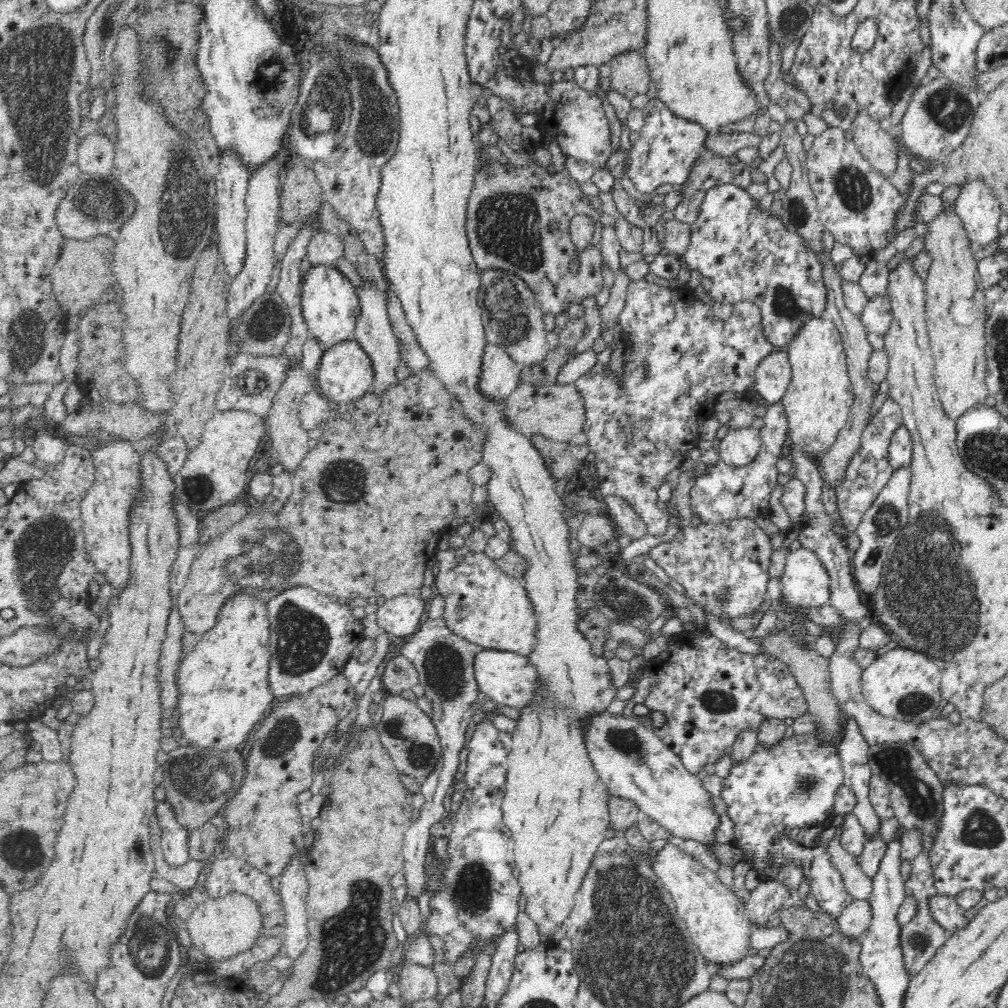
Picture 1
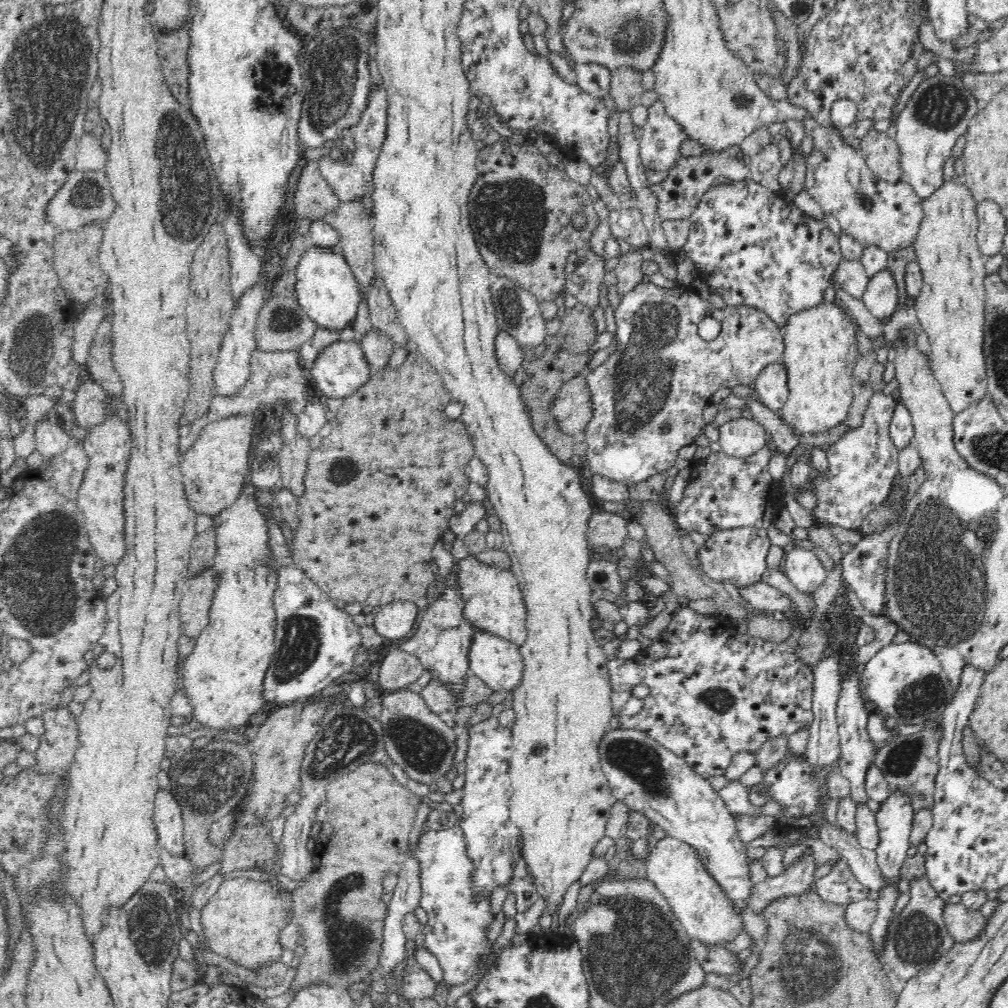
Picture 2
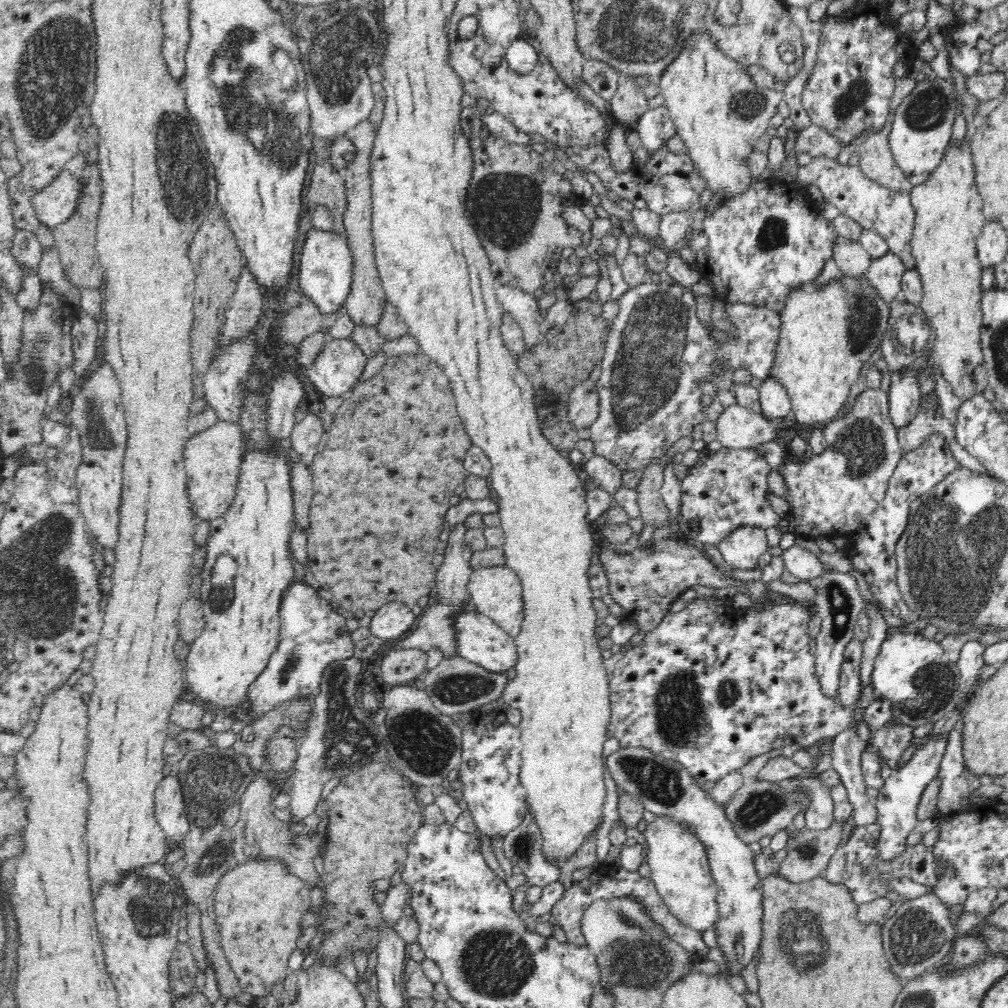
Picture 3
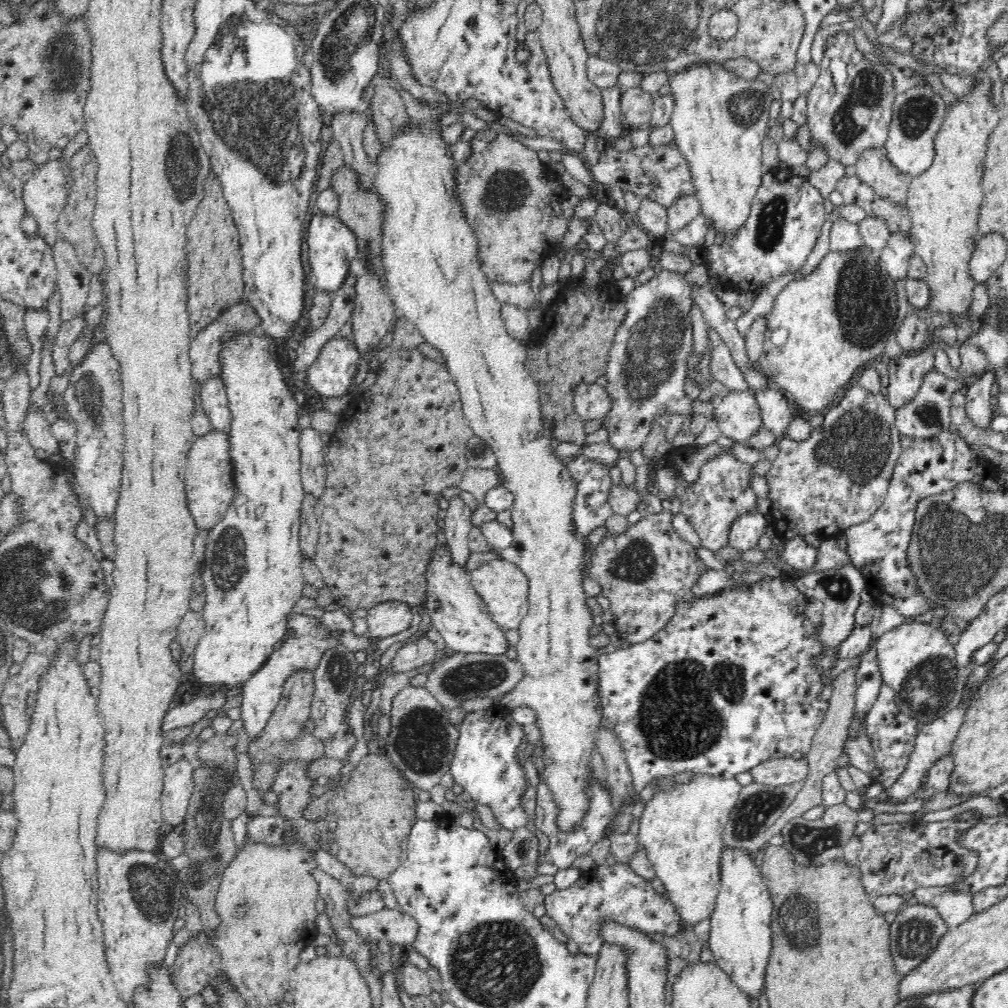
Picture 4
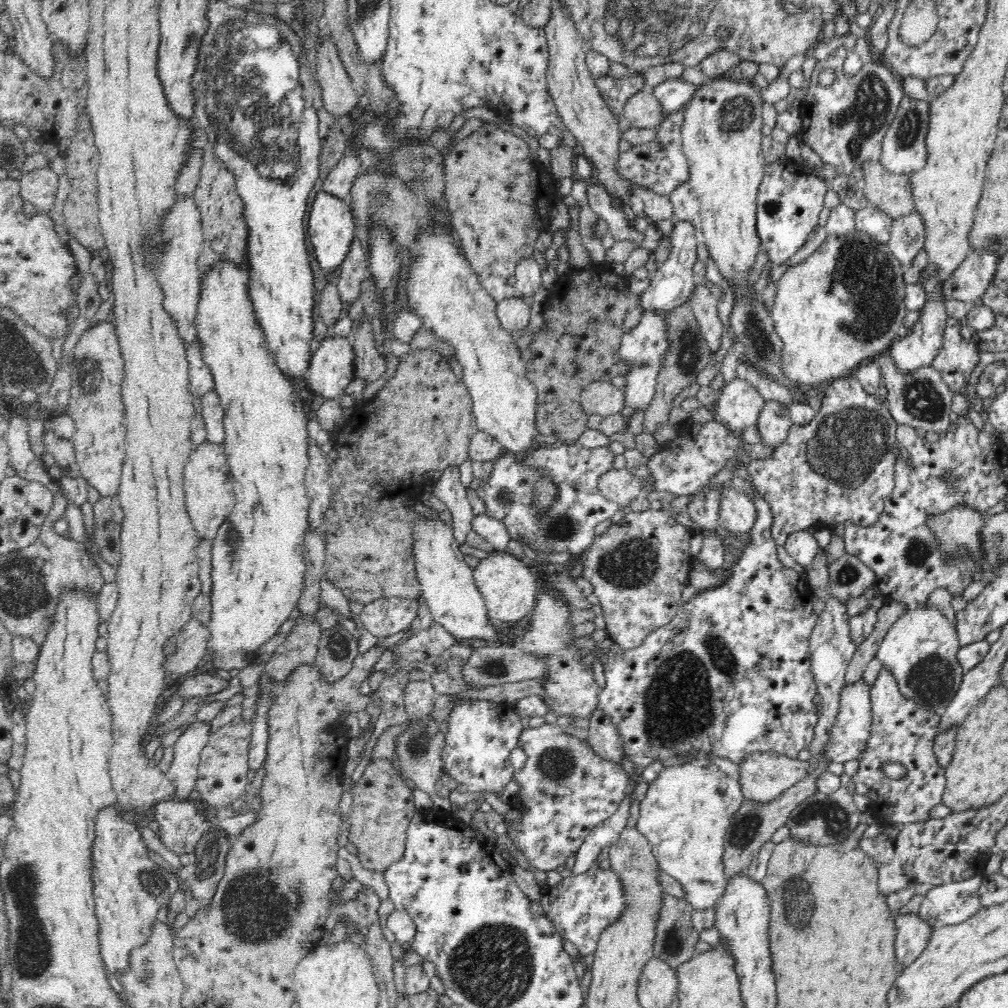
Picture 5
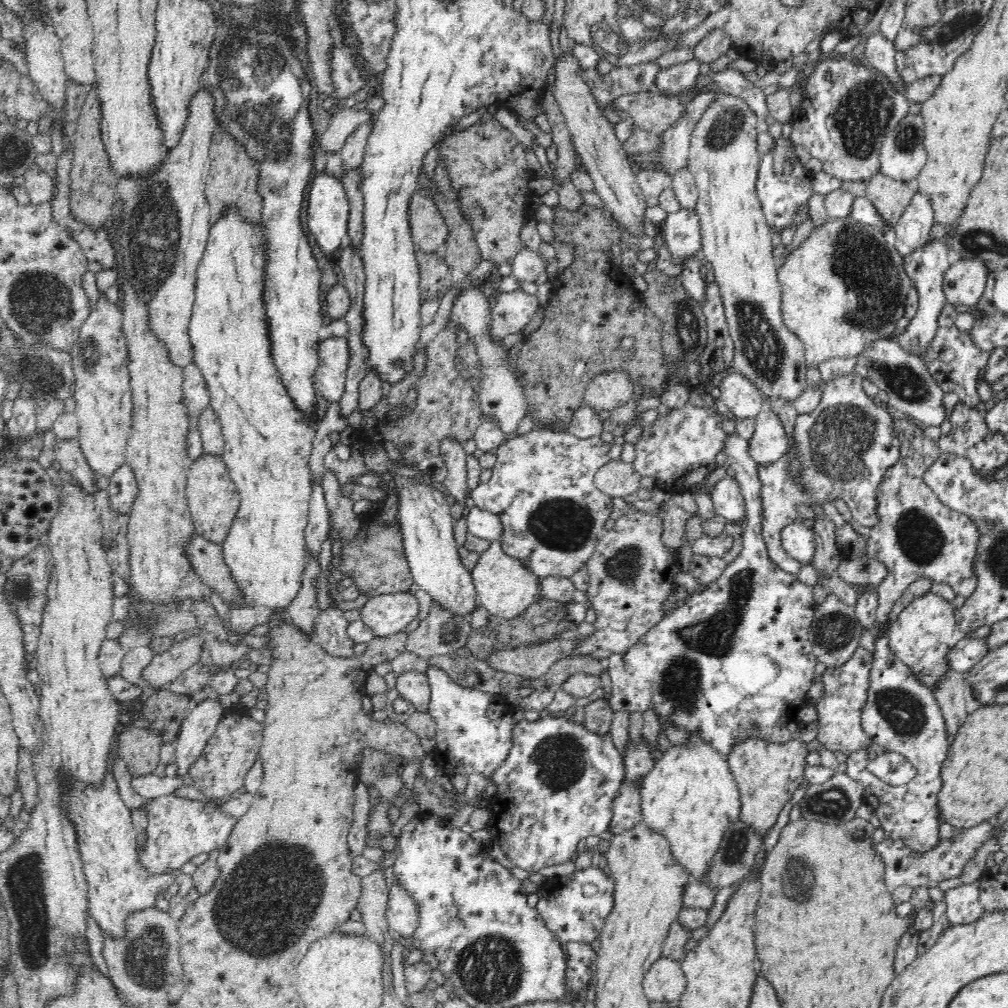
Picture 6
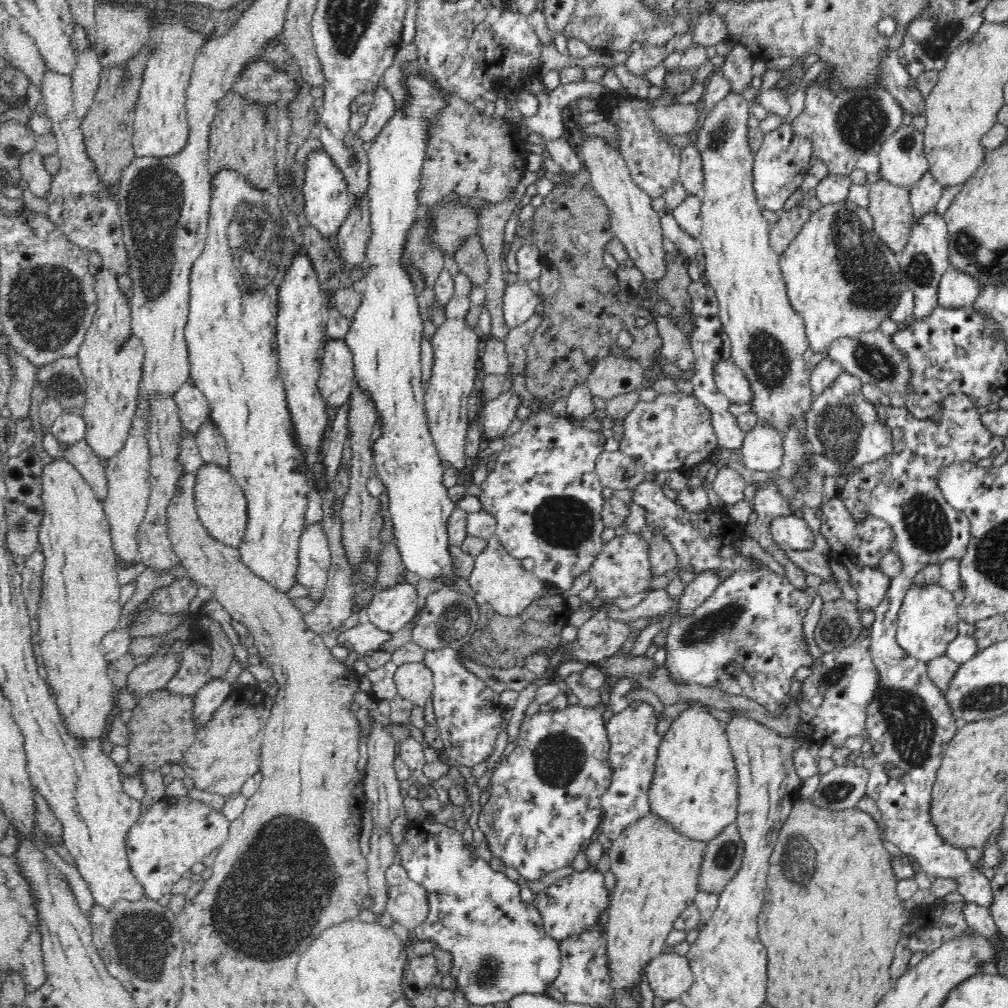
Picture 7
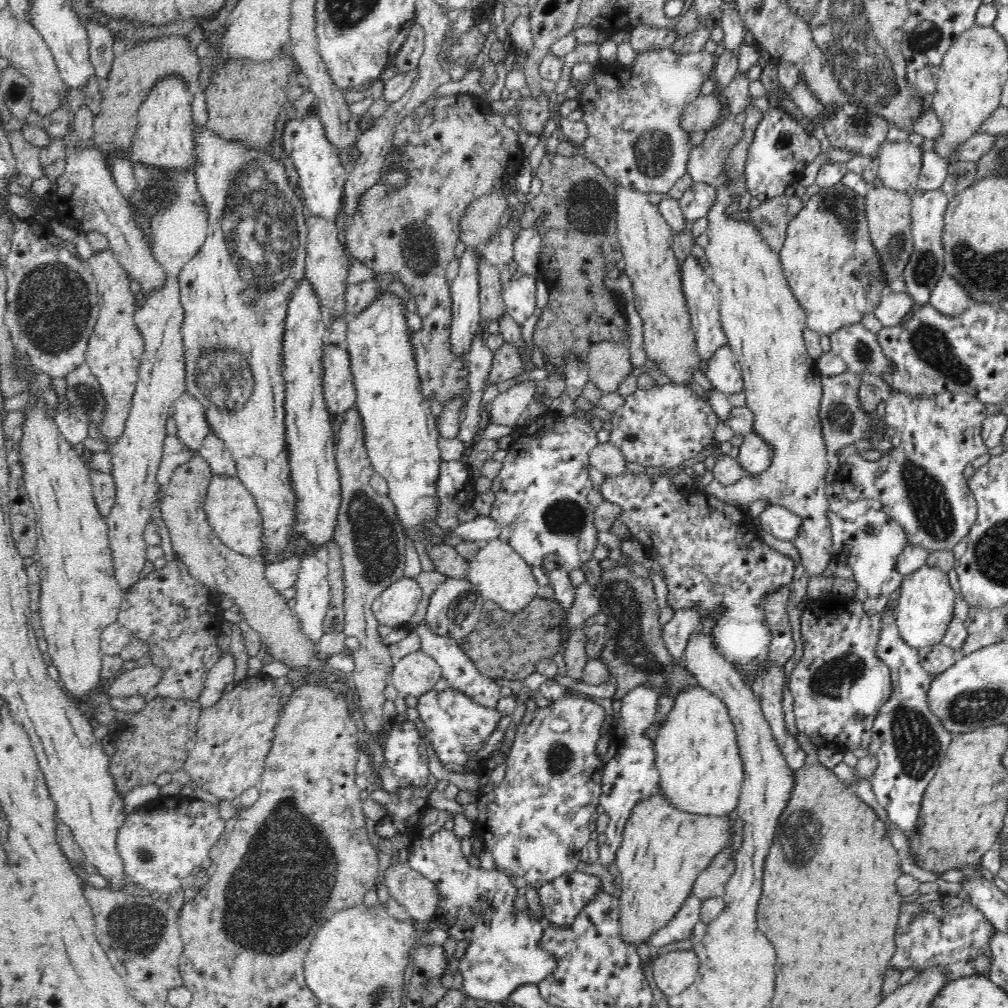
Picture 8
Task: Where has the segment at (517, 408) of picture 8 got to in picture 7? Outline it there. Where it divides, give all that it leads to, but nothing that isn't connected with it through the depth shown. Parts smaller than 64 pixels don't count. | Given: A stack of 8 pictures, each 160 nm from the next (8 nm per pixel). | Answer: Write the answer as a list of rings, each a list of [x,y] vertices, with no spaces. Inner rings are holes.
[[[510,391],[500,394],[498,398],[485,402],[482,417],[483,435],[492,441],[496,438],[503,438],[508,425],[516,416],[516,407],[524,403],[522,398]]]

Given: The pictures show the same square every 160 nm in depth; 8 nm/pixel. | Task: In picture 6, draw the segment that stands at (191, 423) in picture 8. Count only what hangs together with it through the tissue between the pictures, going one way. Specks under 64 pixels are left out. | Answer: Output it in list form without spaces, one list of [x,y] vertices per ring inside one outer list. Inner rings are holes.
[[[194,362],[186,364],[183,367],[183,372],[185,373],[185,382],[182,386],[183,403],[186,405],[190,417],[199,416],[210,402],[206,379],[204,379],[203,372]]]

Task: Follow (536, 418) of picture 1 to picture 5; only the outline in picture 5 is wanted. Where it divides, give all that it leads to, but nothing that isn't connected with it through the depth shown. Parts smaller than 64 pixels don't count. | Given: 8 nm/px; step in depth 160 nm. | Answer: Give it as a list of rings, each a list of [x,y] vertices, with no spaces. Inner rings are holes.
[[[597,380],[580,390],[579,403],[584,414],[610,416],[619,413],[624,405],[623,390],[618,390],[609,381]]]

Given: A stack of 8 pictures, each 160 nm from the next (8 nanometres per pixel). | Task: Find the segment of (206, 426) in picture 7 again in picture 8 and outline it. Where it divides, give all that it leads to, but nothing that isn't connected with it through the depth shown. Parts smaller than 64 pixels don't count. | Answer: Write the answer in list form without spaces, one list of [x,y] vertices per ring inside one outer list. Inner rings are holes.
[[[208,430],[197,453],[208,462],[213,474],[236,476],[237,470],[230,451],[226,448],[224,441],[220,440],[212,431]]]

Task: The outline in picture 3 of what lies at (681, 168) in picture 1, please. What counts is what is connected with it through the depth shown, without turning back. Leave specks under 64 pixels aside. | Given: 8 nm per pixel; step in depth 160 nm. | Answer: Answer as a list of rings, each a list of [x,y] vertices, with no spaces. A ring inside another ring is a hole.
[[[664,104],[655,109],[647,109],[639,118],[636,131],[639,133],[639,143],[650,156],[666,148],[667,141],[677,134]]]

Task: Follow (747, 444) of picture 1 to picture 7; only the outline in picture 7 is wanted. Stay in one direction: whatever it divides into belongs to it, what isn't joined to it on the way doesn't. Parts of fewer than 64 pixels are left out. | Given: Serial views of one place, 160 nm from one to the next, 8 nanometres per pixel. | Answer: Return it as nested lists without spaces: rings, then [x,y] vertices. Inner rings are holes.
[[[723,360],[714,367],[714,381],[718,391],[729,404],[751,404],[754,398],[750,382],[733,360]]]

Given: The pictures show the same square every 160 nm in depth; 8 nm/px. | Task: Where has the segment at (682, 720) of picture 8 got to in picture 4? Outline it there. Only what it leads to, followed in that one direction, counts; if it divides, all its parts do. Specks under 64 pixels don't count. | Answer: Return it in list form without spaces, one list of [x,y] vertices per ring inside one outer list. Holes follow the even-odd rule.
[[[695,774],[690,783],[655,794],[642,812],[637,838],[662,881],[666,898],[689,925],[710,918],[716,906],[723,832],[742,788],[734,778]]]

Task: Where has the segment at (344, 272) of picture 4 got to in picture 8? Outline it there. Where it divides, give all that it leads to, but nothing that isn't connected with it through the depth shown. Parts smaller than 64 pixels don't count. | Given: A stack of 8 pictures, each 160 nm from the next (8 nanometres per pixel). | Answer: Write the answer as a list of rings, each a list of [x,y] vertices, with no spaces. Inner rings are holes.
[[[309,112],[306,118],[293,119],[283,130],[283,147],[299,174],[299,188],[304,195],[304,210],[335,224],[343,210],[345,182],[348,170],[343,166],[337,148],[327,140],[318,114]]]

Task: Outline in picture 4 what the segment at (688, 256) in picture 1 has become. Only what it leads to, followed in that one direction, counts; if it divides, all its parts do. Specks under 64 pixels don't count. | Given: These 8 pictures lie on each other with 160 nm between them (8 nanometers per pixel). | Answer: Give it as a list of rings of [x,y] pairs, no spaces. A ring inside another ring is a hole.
[[[784,165],[778,171],[763,173],[750,206],[750,214],[738,230],[728,234],[718,232],[714,243],[704,248],[708,275],[712,271],[724,289],[738,294],[758,294],[776,278],[794,275],[804,268],[824,224],[824,199],[820,191]]]

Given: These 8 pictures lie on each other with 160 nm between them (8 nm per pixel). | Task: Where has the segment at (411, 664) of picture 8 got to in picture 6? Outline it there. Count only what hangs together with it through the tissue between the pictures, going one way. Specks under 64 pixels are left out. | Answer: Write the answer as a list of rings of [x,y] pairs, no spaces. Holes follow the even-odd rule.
[[[410,671],[397,675],[396,679],[395,687],[399,692],[399,696],[404,701],[411,702],[416,711],[426,713],[431,697],[431,686],[427,675]]]

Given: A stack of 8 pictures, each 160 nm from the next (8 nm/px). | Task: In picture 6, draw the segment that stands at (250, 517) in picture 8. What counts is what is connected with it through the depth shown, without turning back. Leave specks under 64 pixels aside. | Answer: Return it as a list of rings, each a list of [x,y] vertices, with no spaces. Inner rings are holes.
[[[202,453],[193,460],[187,476],[186,500],[195,534],[213,543],[221,543],[228,536],[240,504],[240,495],[230,478],[222,454]]]

